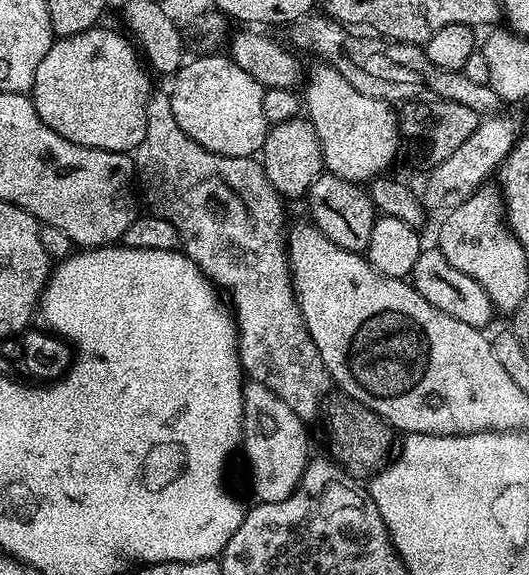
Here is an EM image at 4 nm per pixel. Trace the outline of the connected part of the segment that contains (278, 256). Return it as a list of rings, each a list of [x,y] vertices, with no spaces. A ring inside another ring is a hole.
[[[153,95],[149,99],[149,103],[147,104],[147,110],[145,111],[145,127],[147,130],[145,131],[145,139],[141,139],[141,143],[138,147],[136,147],[133,151],[133,160],[135,162],[135,172],[137,174],[138,184],[141,186],[141,197],[147,200],[147,205],[152,214],[154,216],[160,217],[161,219],[169,219],[169,223],[173,223],[173,227],[177,227],[177,231],[179,232],[179,243],[182,249],[182,252],[186,253],[187,258],[194,264],[198,269],[204,273],[211,282],[213,282],[216,286],[222,287],[224,285],[225,288],[231,289],[231,301],[230,304],[233,306],[233,316],[235,319],[235,323],[237,326],[237,332],[239,334],[239,364],[243,367],[243,372],[246,374],[248,378],[256,385],[264,385],[266,389],[269,391],[273,391],[277,396],[280,397],[282,401],[286,403],[295,414],[297,414],[302,421],[305,423],[311,423],[311,420],[314,419],[315,416],[320,416],[321,410],[324,408],[325,400],[323,401],[323,396],[326,395],[330,389],[333,389],[333,382],[331,380],[330,375],[327,373],[327,368],[325,367],[325,363],[321,359],[321,355],[317,351],[317,347],[313,343],[313,339],[309,335],[309,331],[307,330],[307,324],[305,323],[305,319],[303,318],[303,313],[299,309],[299,300],[295,297],[295,284],[291,282],[291,262],[288,260],[288,234],[284,231],[283,228],[287,225],[287,213],[283,210],[283,205],[285,205],[284,198],[279,196],[279,193],[273,187],[273,183],[269,183],[269,179],[265,175],[265,171],[263,170],[262,164],[255,157],[222,157],[221,155],[217,155],[213,151],[209,151],[205,147],[201,147],[198,145],[196,141],[193,139],[189,139],[189,135],[185,135],[185,131],[181,131],[181,127],[177,127],[177,119],[173,119],[173,107],[171,106],[170,96],[163,95],[163,97],[159,97],[159,95]]]

